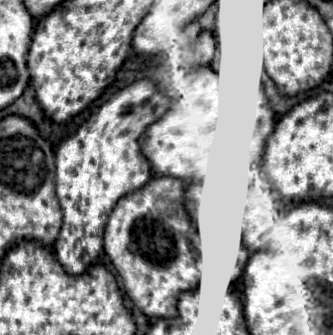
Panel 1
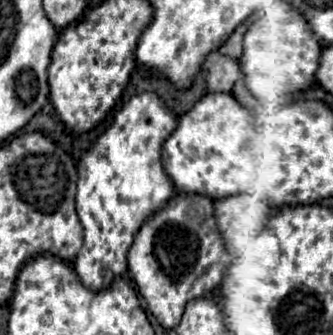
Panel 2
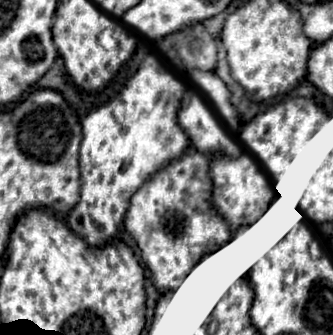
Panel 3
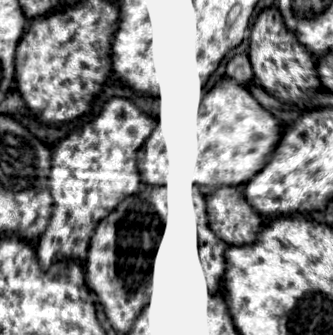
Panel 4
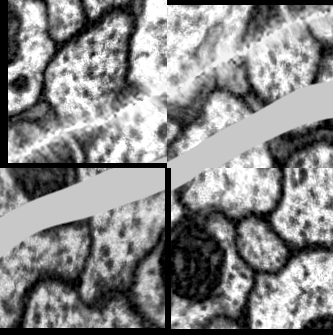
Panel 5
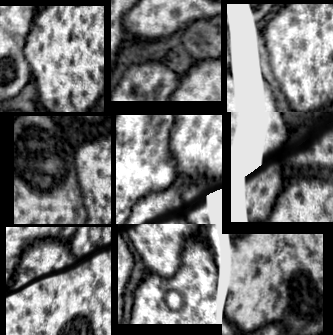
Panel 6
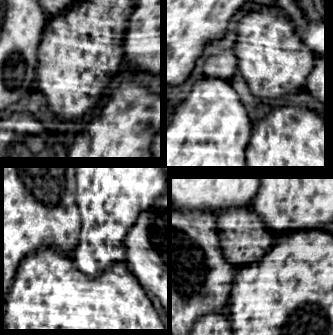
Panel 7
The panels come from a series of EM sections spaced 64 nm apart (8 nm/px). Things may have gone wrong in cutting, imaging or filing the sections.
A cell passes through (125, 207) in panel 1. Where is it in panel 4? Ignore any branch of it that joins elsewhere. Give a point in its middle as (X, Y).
(135, 255)

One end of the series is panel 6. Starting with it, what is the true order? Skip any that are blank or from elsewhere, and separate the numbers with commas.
6, 3, 1, 2, 7, 4, 5

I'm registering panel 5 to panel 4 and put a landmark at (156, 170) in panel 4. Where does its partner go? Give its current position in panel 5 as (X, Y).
(202, 186)

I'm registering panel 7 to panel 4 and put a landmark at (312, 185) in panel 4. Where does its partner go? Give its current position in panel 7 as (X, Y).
(317, 209)

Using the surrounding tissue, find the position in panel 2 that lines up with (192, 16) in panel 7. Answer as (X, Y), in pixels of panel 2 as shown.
(204, 32)

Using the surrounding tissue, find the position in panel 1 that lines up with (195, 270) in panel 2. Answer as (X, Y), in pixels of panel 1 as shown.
(183, 268)

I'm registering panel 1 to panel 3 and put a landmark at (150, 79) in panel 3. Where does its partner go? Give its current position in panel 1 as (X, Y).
(123, 105)

